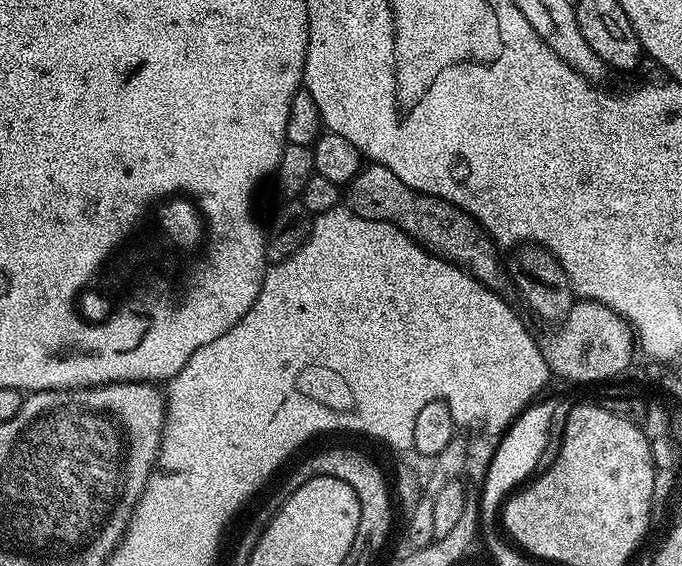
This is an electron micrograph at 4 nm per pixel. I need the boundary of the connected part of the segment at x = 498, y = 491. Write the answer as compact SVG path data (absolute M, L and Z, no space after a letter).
M544 398L540 401L544 408L537 408L534 402L529 404L532 412L525 408L528 416L524 415L524 420L518 420L520 424L515 421L513 424L516 428L509 426L507 432L499 437L500 445L497 446L496 453L488 464L488 473L484 476L484 493L481 494L480 500L478 499L478 516L488 516L488 520L497 520L492 517L492 512L500 516L506 497L517 491L537 471L539 455L546 448L552 421L558 416L555 403L551 399Z

